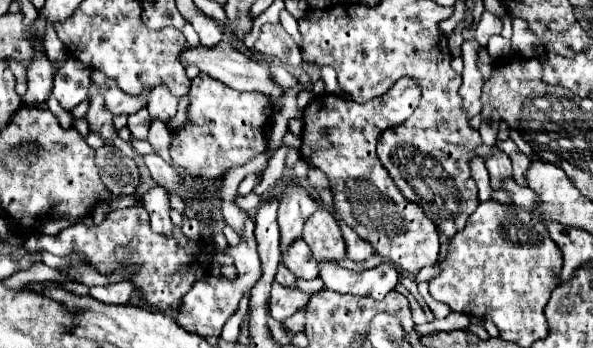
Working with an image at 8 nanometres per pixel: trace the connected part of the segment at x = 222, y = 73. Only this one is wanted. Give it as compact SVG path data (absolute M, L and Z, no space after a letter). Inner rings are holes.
M222 40L222 44L218 44L216 48L188 48L186 52L182 52L182 64L190 66L196 64L204 74L224 82L226 86L238 90L238 92L260 92L264 94L272 104L276 104L276 100L286 92L280 84L274 82L274 76L270 74L270 70L254 60L250 60L246 54L234 50L228 40Z

